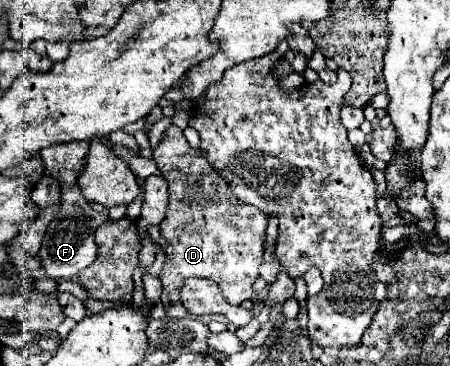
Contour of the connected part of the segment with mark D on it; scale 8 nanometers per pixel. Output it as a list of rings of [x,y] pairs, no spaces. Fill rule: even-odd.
[[[169,126],[161,142],[153,148],[153,160],[157,162],[163,178],[169,184],[169,208],[165,220],[159,224],[161,234],[169,240],[167,258],[159,280],[163,284],[163,306],[170,318],[193,318],[208,324],[212,320],[227,323],[223,315],[196,316],[181,306],[181,286],[187,278],[199,276],[213,280],[225,300],[239,306],[253,296],[253,282],[259,278],[259,266],[267,244],[267,216],[259,208],[239,202],[231,192],[225,178],[213,168],[199,148],[191,148],[183,136],[183,130]]]

